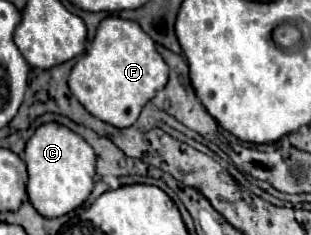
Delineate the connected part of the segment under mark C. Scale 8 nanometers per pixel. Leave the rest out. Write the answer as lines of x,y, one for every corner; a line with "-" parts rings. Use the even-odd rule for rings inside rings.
43,124
25,146
23,160
29,170
29,202
45,218
59,218
77,210
91,194
95,184
95,152
79,134
61,124

